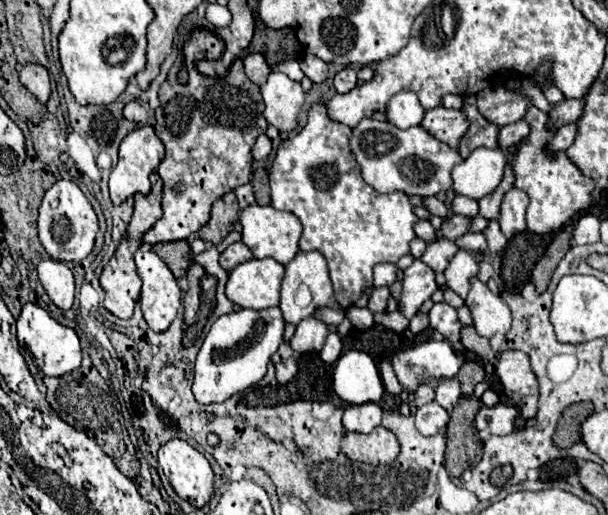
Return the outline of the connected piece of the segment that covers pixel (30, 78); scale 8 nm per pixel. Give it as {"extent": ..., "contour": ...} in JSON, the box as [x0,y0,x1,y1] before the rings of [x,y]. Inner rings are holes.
{"extent":[18,63,50,103],"contour":[[[30,63],[30,65],[20,65],[18,67],[20,73],[20,81],[22,85],[40,101],[40,103],[48,103],[50,99],[50,77],[48,71],[42,65]]]}

